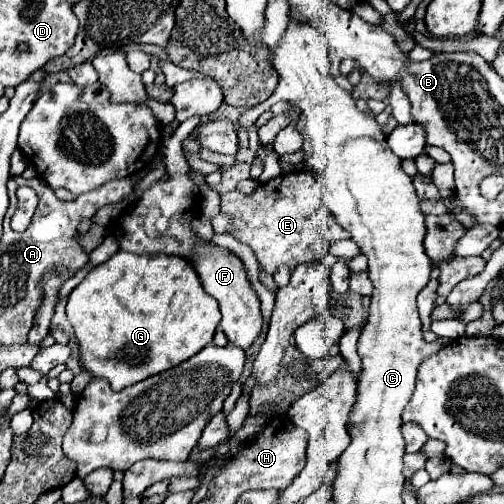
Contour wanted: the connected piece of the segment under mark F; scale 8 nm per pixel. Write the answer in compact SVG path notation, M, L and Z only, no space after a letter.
M203 242L197 248L197 252L193 254L191 264L201 278L205 292L219 302L219 308L221 308L221 314L223 314L221 328L223 328L227 340L231 344L247 350L255 342L255 338L261 334L263 318L261 318L261 312L259 312L259 298L257 298L251 282L247 278L243 260L223 246L217 246L213 242Z

